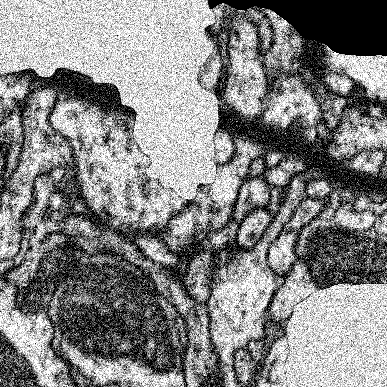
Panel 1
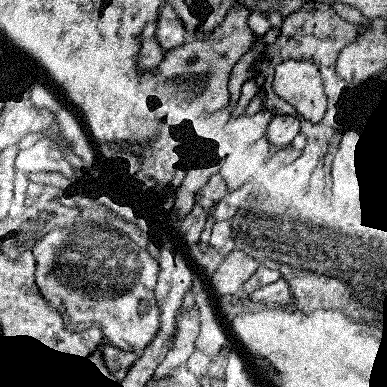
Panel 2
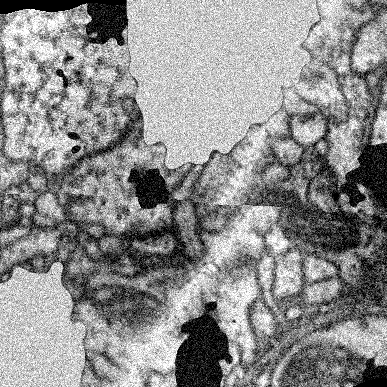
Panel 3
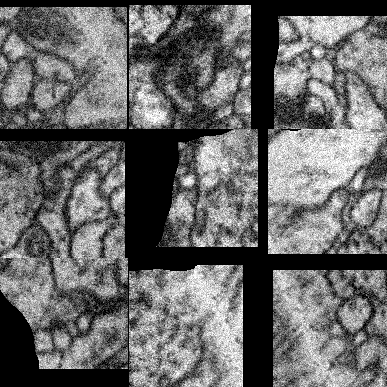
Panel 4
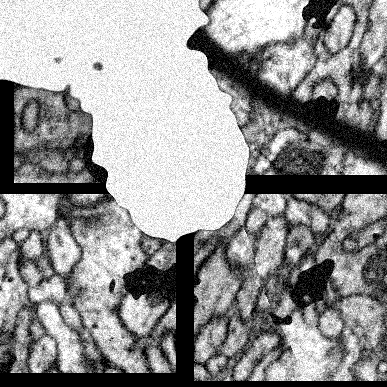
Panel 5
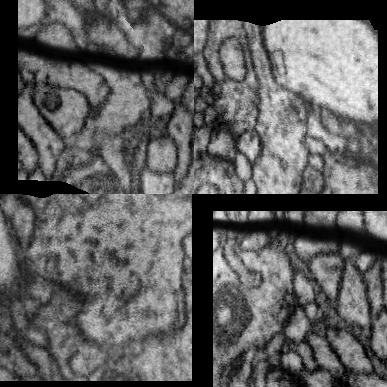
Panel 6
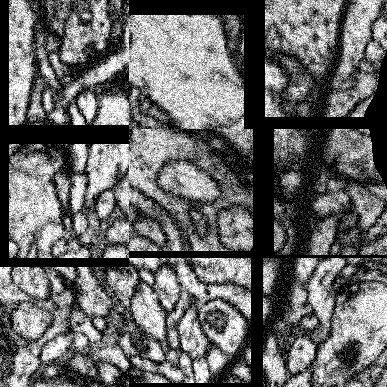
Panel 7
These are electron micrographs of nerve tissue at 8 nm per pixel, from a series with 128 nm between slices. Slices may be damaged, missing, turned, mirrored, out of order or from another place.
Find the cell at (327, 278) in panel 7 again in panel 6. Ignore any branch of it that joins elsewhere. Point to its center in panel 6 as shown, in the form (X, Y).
(179, 129)

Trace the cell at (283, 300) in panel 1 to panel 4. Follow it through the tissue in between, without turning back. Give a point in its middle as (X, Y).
(17, 91)

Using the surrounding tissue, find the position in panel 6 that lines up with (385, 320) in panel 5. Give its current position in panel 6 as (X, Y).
(222, 347)

